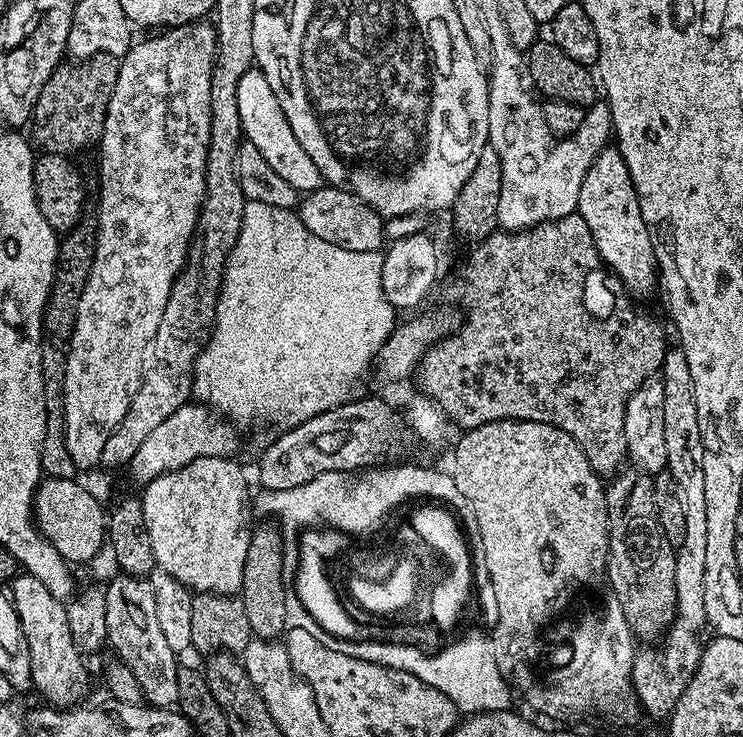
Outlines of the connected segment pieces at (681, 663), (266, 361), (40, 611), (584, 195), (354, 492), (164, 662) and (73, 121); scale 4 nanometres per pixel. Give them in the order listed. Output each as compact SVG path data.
M673 626L668 629L663 637L660 649L648 646L645 650L637 651L636 661L632 667L632 687L639 707L644 708L652 716L671 717L676 703L686 690L692 675L698 670L700 665L700 655L702 653L702 640L699 640L695 631L683 626Z
M247 201L242 214L242 230L238 234L238 242L234 242L232 253L224 267L220 297L216 303L216 325L212 328L211 338L200 351L200 357L196 359L196 369L192 375L195 399L241 429L252 428L255 424L273 424L276 430L297 428L302 422L345 403L350 396L348 391L363 378L367 368L369 371L373 367L376 357L380 354L380 347L398 327L397 309L392 307L382 290L383 262L384 258L380 252L342 250L342 246L322 242L322 238L306 230L306 226L293 209L266 206L266 202Z
M25 572L17 575L11 583L10 595L27 640L33 689L37 693L40 691L49 705L75 705L79 701L76 699L84 692L85 657L71 636L65 603L54 598L42 582Z
M607 146L590 162L590 170L586 170L586 178L582 178L582 190L578 190L576 212L586 222L601 261L624 283L629 296L639 298L657 291L654 246L646 222L642 222L642 206L619 147Z
M400 464L397 468L390 468L381 473L376 471L380 470L364 470L359 475L336 472L336 478L317 476L312 483L303 484L294 490L282 490L281 492L264 490L259 493L261 495L260 508L268 515L265 517L274 518L285 537L295 538L296 528L300 524L316 520L316 510L328 518L328 523L322 522L322 528L328 524L344 526L348 530L372 528L380 522L376 518L380 514L389 515L384 524L384 526L388 526L388 522L392 524L396 520L396 515L392 514L393 511L408 500L408 494L428 492L428 466Z
M116 574L104 588L106 598L107 643L121 664L138 678L144 700L153 708L169 708L178 704L178 654L170 650L158 623L154 607L154 590L146 578Z
M94 54L89 60L62 62L53 70L32 111L31 139L37 149L71 157L72 152L99 145L110 94L114 94L114 82L118 82L120 61L119 56Z

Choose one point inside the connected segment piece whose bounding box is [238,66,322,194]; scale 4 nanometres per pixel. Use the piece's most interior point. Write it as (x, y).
(260, 113)

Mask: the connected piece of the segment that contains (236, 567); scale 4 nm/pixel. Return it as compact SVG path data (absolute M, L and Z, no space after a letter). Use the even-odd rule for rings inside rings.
M198 458L173 472L163 472L143 485L140 505L150 534L156 566L178 578L193 593L209 592L219 596L236 596L242 582L246 550L250 546L252 528L248 524L248 480L232 458Z

